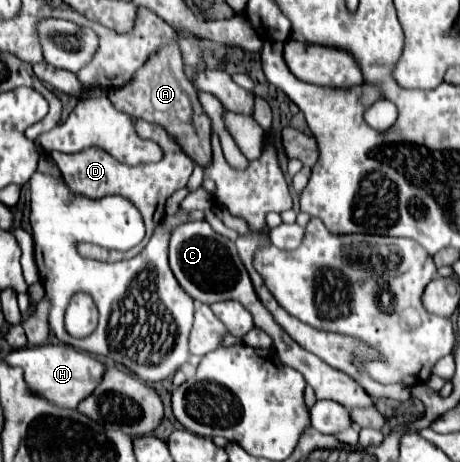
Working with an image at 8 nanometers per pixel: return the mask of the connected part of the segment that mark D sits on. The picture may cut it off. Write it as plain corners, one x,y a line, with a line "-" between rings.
135,119
135,131
141,139
151,139
155,141
161,151
163,151
163,159
157,161
157,163
143,163
143,165
123,165
119,163
115,157
111,157
107,151
103,149
97,149
97,147
91,147
91,149
83,149
77,153
57,153
57,151
51,151
51,159
57,163
61,175
63,175
63,181
69,185
69,189
73,189
75,193
81,193
81,195
87,195
87,197
93,197
93,199
99,199
99,197
105,197
105,195
123,195
127,199
131,199
135,203
135,207
141,211
143,215
143,221
147,225
147,235
145,239
129,249
129,251
113,251
113,249
95,249
95,259
101,259
101,261
121,261
121,259
131,259
135,257
137,253
141,253
141,249
149,243
151,235
153,235
153,229
157,225
157,205
161,209
161,203
167,201
167,197
185,187
191,173
193,173
193,159
181,149
181,145
161,127
161,125
153,125
153,123
147,123
143,119

